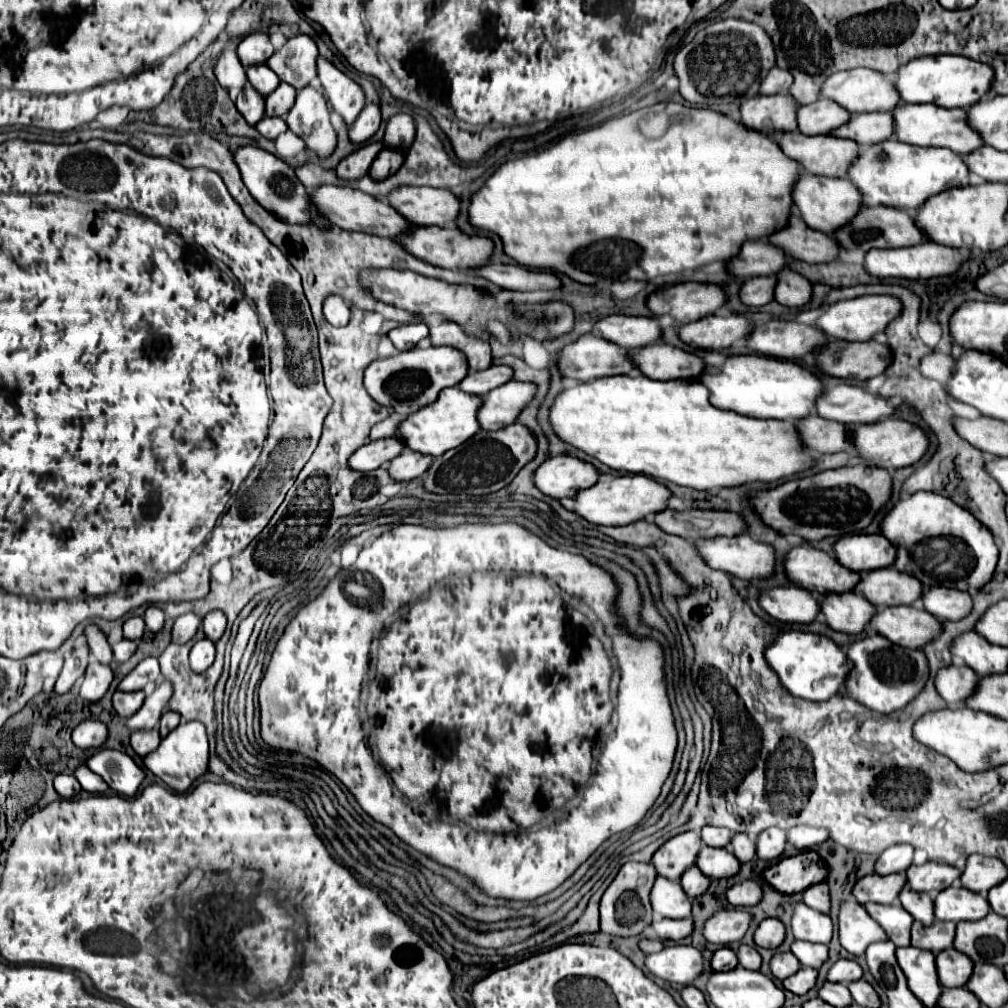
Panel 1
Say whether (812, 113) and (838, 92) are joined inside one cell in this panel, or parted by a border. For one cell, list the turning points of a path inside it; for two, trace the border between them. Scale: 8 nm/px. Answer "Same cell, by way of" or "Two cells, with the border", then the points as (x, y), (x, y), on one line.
Two cells, with the border (819, 98), (829, 99), (833, 102), (836, 102), (841, 108), (845, 108), (845, 110), (847, 110), (847, 112), (850, 112), (852, 115)

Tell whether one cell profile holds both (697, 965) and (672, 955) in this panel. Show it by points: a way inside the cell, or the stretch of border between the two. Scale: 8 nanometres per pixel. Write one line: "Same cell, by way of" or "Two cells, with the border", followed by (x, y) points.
Same cell, by way of (684, 966)

